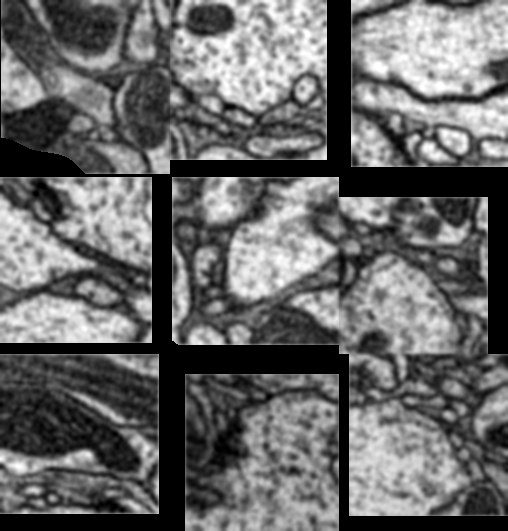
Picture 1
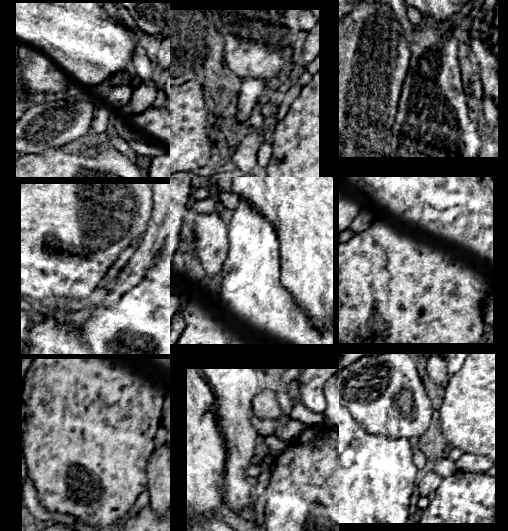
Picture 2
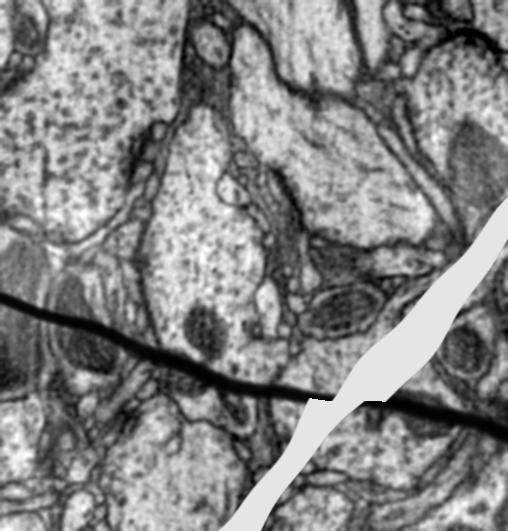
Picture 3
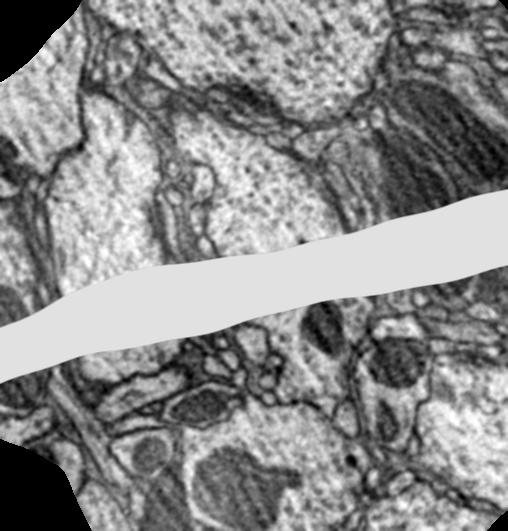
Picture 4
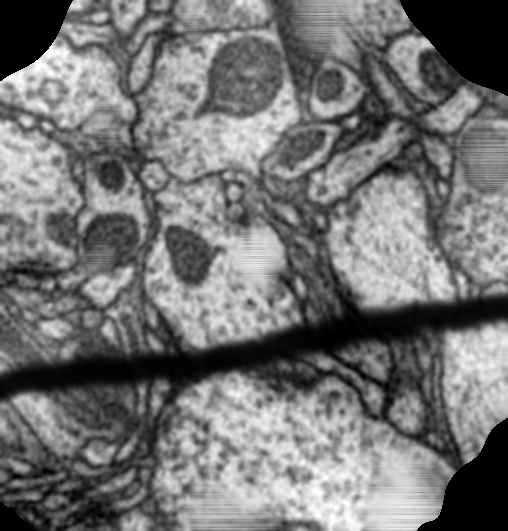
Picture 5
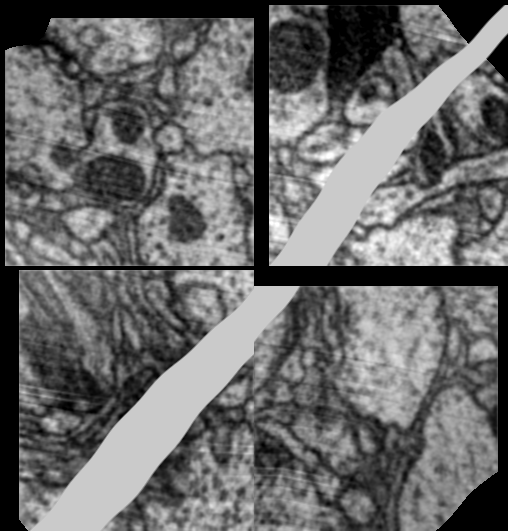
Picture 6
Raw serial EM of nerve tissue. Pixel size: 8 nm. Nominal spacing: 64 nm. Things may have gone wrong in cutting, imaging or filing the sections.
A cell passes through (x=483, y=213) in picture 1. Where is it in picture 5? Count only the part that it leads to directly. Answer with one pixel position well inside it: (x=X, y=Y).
(x=103, y=289)

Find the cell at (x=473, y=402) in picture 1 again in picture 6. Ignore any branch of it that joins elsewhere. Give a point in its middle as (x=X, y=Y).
(x=38, y=242)

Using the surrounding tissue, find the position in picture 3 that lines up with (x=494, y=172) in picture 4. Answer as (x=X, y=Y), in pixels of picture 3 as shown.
(x=17, y=363)

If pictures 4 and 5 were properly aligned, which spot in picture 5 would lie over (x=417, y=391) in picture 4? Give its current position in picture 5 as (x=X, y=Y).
(x=89, y=220)

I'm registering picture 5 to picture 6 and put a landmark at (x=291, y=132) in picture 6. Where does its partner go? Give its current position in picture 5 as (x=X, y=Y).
(x=264, y=150)

